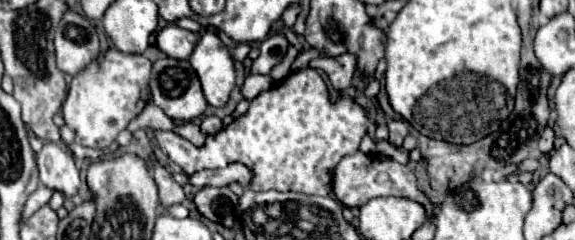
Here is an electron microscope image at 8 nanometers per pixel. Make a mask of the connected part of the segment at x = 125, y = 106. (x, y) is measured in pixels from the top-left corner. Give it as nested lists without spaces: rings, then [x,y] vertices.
[[[110,48],[102,60],[94,60],[86,70],[76,74],[62,106],[62,116],[66,126],[74,132],[74,142],[88,148],[110,146],[118,132],[122,132],[150,102],[150,68],[152,62],[142,54],[122,54]]]

